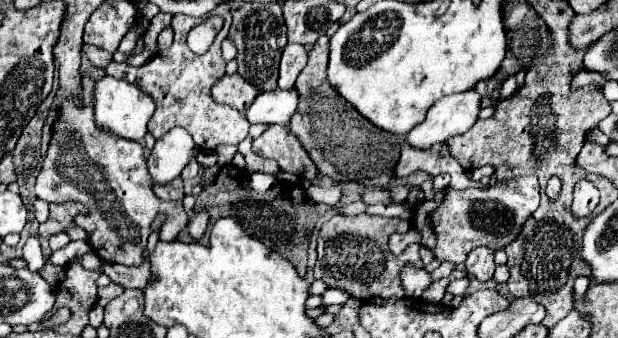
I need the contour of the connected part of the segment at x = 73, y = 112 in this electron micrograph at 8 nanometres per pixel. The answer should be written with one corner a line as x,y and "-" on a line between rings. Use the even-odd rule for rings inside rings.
83,76
83,106
79,108
71,98
63,102
63,118
59,118
59,126
55,126
55,138
47,150
43,160
43,168
37,176
35,194
45,202
81,202
89,208
87,214
77,214
75,224
89,232
89,240
93,244
95,254
105,262
125,264
125,266
141,266
145,262
143,252
147,246
147,236
151,224
159,214
165,214
165,222
161,226
161,240
175,240
177,234
187,226
187,214
181,202
163,202
153,194
151,176
147,172
147,162
143,156
143,146
139,142
131,142
125,138
115,138
115,134
103,134
93,120
91,114
91,86
95,84
89,76

